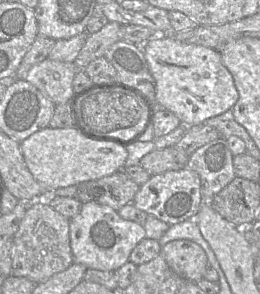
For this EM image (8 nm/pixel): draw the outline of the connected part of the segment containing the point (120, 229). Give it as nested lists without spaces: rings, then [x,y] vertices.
[[[94,202],[82,204],[79,214],[70,219],[69,228],[73,261],[102,271],[116,271],[126,264],[135,246],[146,238],[142,225],[124,220],[113,208]]]

